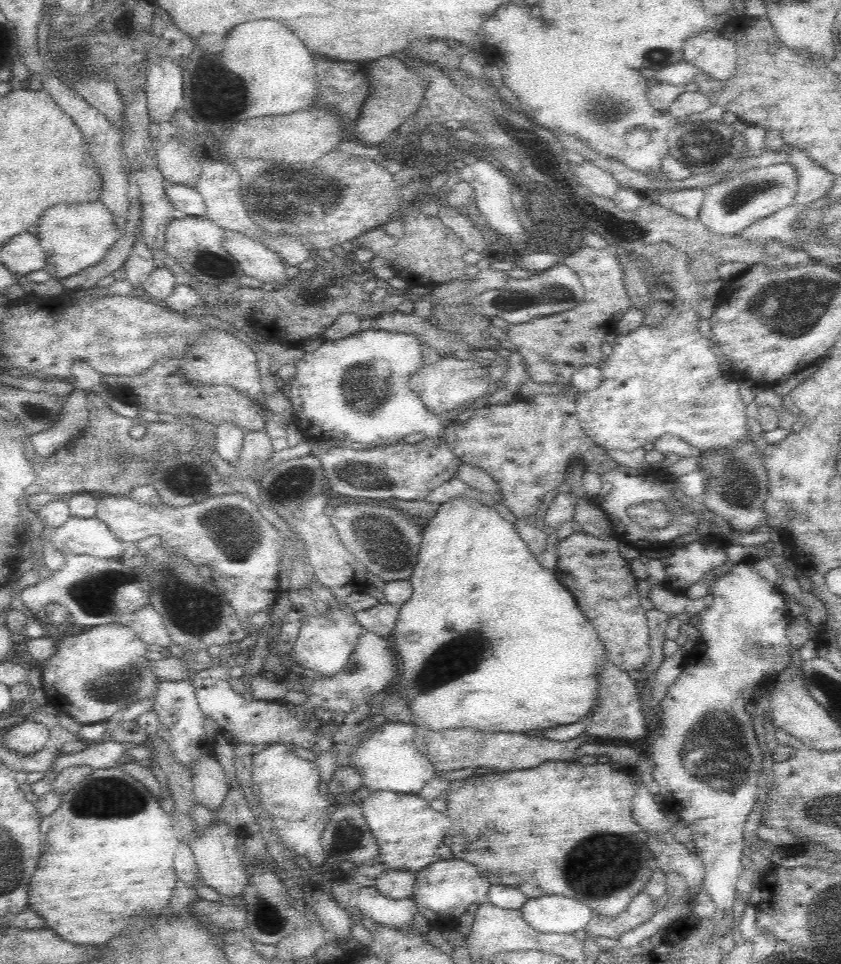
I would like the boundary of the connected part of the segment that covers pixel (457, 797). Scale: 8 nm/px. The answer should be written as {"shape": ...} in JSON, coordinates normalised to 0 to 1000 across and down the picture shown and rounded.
{"shape":[[[647,790],[635,799],[609,799],[609,801],[583,801],[578,805],[564,805],[548,810],[535,811],[533,824],[533,849],[537,857],[528,869],[540,884],[540,890],[547,890],[561,895],[566,900],[580,909],[585,918],[608,919],[616,921],[625,932],[640,932],[649,927],[668,927],[668,929],[688,934],[704,943],[704,948],[718,949],[730,952],[746,943],[751,932],[768,921],[775,902],[779,900],[779,890],[775,888],[769,876],[766,873],[768,864],[754,853],[751,849],[751,828],[756,822],[756,813],[751,811],[751,803],[742,799],[732,799],[728,793],[702,793],[692,795],[690,790]]]}

